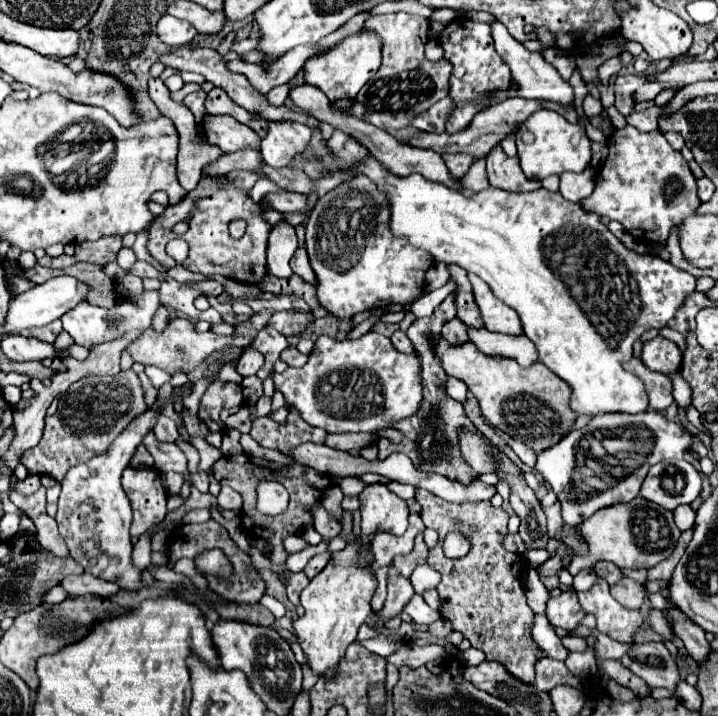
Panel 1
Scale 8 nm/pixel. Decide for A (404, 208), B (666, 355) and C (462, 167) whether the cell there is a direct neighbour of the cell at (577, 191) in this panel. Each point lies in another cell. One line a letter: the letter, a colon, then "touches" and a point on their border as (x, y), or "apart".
A: touches (566, 197)
B: apart
C: apart

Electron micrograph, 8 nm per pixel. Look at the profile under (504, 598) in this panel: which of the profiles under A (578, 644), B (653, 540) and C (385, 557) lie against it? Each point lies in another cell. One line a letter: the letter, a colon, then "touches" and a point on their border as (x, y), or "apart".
A: apart
B: apart
C: touches (422, 521)

